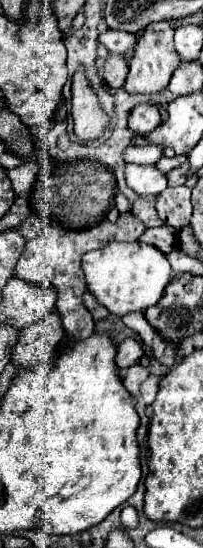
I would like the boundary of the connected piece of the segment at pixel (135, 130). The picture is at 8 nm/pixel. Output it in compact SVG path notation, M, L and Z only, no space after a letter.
M140 104L130 112L128 130L132 134L148 134L160 122L160 108L156 104Z

